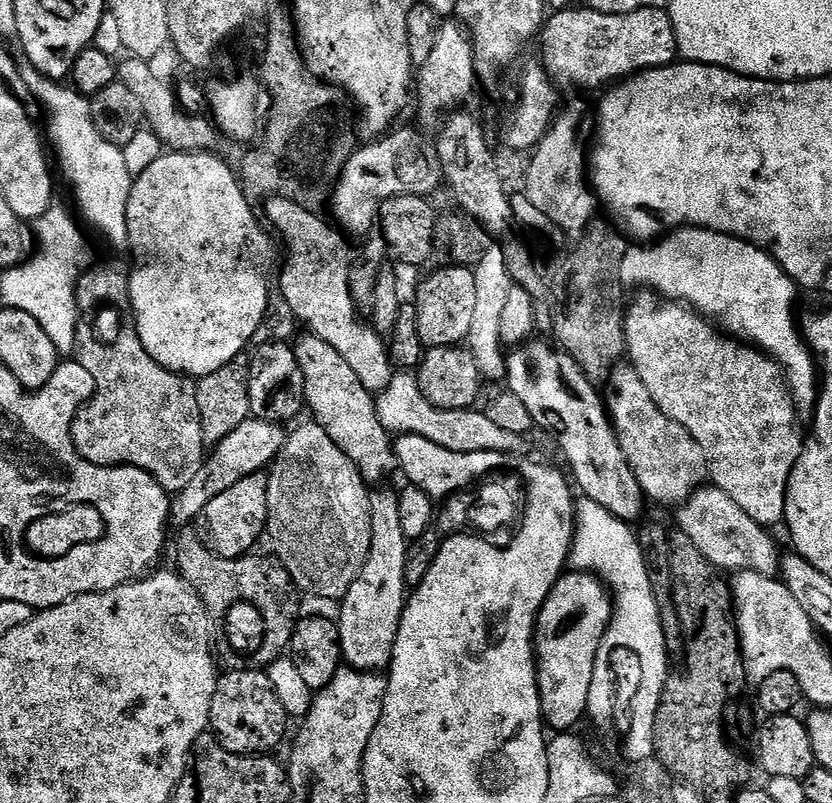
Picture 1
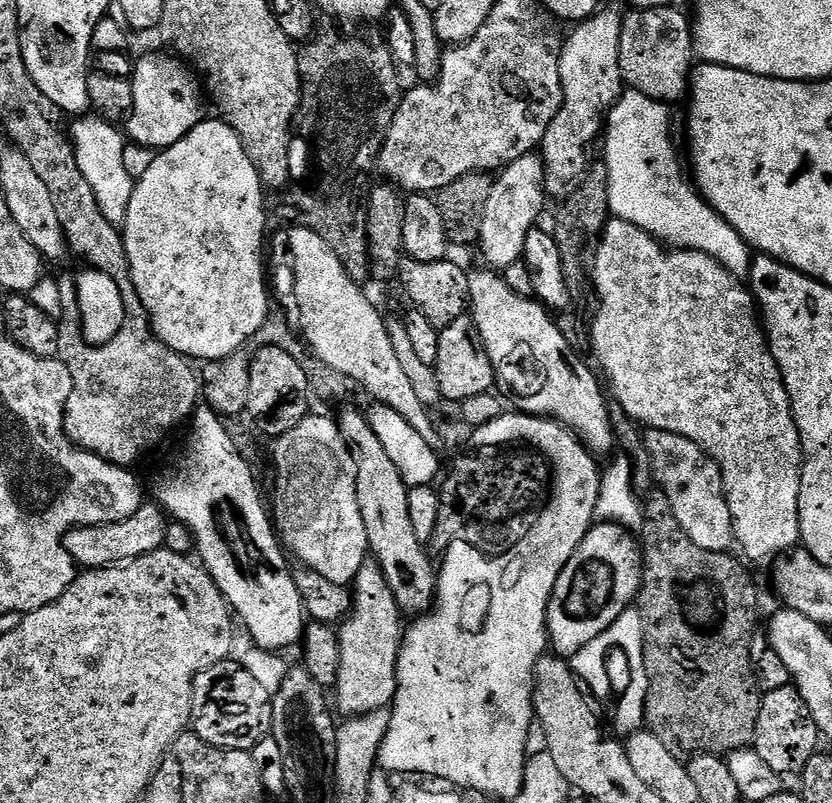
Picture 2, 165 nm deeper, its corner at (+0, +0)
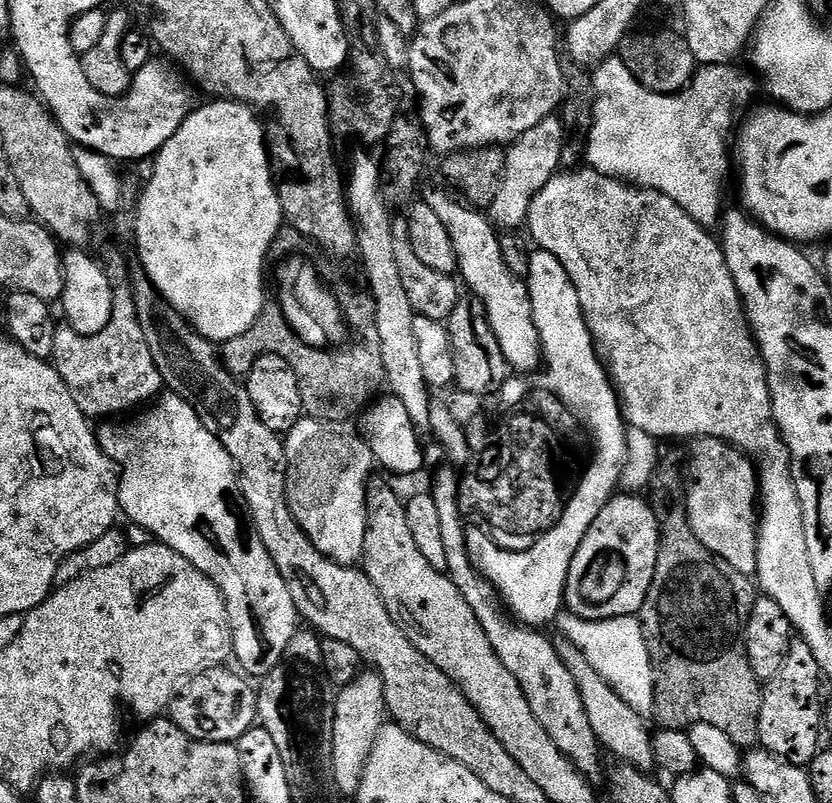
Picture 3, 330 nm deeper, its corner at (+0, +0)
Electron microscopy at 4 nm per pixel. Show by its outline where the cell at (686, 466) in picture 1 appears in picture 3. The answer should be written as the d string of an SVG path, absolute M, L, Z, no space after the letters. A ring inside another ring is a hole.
M705 436L699 441L696 448L696 457L690 460L690 487L686 492L688 501L688 521L696 537L714 555L722 557L734 570L752 576L756 570L756 537L758 535L757 509L752 509L754 504L754 488L744 481L748 472L749 461L745 459L739 448L728 443L718 436Z

